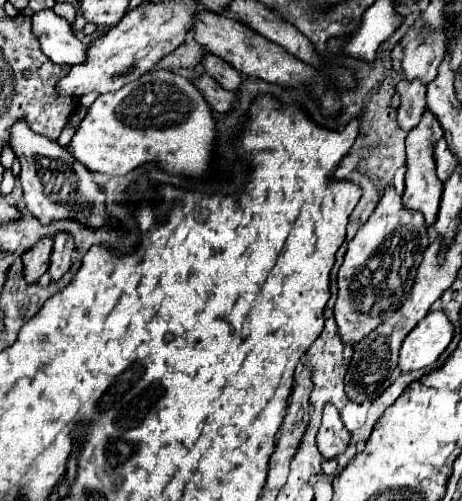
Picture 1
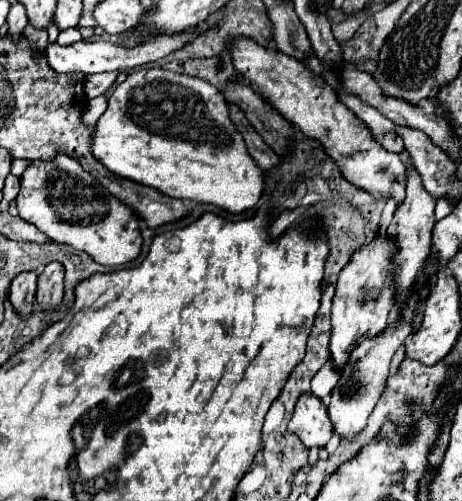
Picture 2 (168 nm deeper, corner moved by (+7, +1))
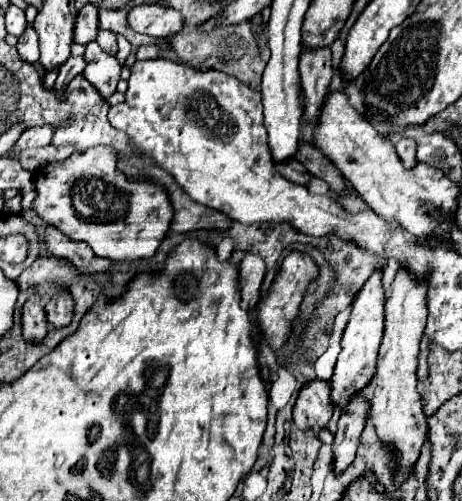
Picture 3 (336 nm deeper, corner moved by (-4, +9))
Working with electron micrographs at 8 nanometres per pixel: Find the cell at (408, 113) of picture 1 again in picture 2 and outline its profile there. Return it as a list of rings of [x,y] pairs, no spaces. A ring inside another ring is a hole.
[[[385,134],[385,138],[381,138],[381,144],[387,152],[395,152],[395,154],[403,152],[403,142],[401,138],[395,138],[395,134]]]

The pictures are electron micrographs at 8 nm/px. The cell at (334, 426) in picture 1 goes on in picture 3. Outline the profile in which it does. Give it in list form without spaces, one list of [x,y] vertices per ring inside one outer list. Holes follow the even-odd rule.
[[[312,380],[304,384],[294,404],[294,422],[300,430],[322,430],[332,420],[332,398],[330,384]]]

